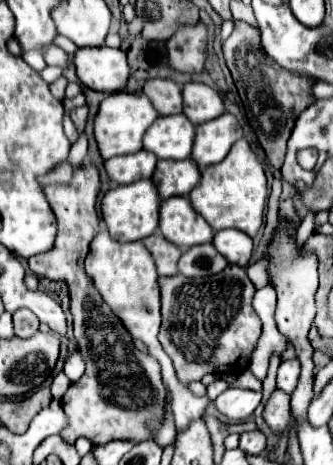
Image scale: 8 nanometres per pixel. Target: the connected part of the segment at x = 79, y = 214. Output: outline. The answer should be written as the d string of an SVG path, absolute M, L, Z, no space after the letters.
M83 163L73 169L73 177L67 185L55 183L43 187L47 201L57 217L57 237L51 251L29 257L29 269L35 275L47 279L65 281L71 297L71 315L77 351L81 353L87 369L85 375L69 387L61 405L69 419L69 427L61 433L63 441L75 443L77 437L87 437L93 445L105 445L113 439L145 441L151 437L147 423L161 421L167 387L161 379L159 361L139 351L133 345L131 333L115 317L101 293L95 289L93 279L85 273L85 257L91 239L99 231L99 215L95 209L101 189L99 169L93 163Z

